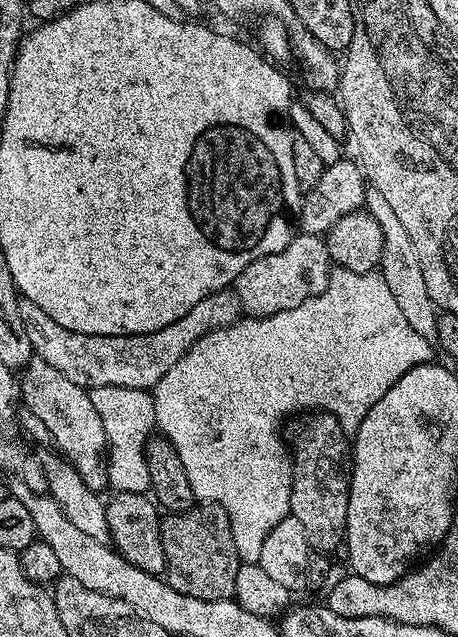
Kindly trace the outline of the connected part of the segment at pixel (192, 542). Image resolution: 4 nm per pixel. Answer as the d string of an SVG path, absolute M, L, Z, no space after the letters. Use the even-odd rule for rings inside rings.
M197 502L185 511L173 511L165 514L160 520L162 533L162 549L166 553L164 575L168 584L178 593L186 593L186 597L198 597L202 601L222 601L234 596L234 577L238 577L240 558L238 545L234 545L234 533L230 529L230 517L226 517L226 509L217 503Z

